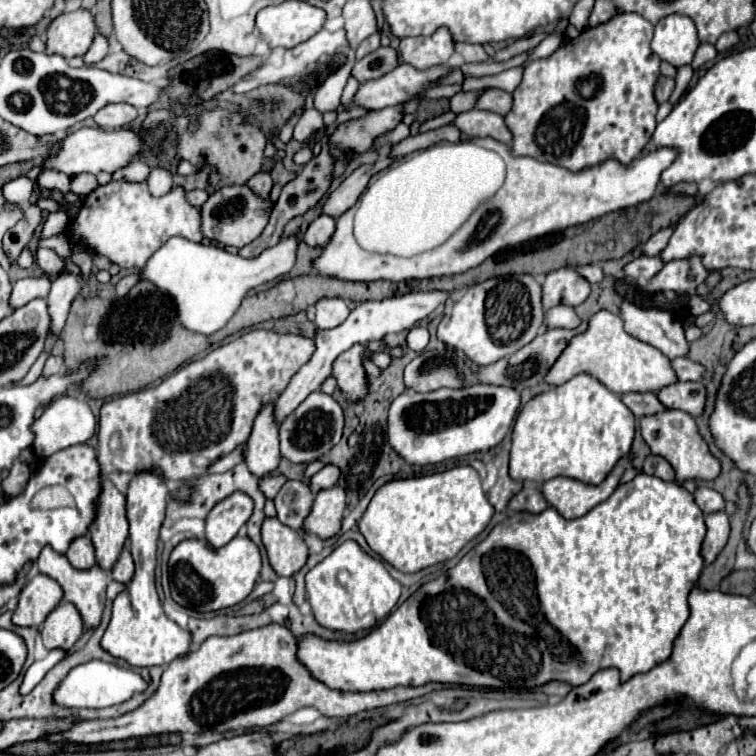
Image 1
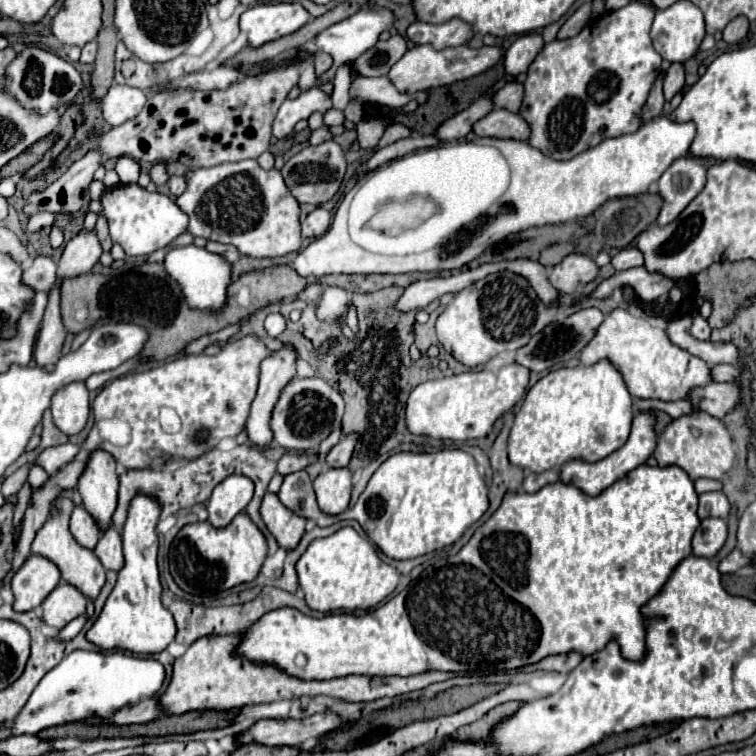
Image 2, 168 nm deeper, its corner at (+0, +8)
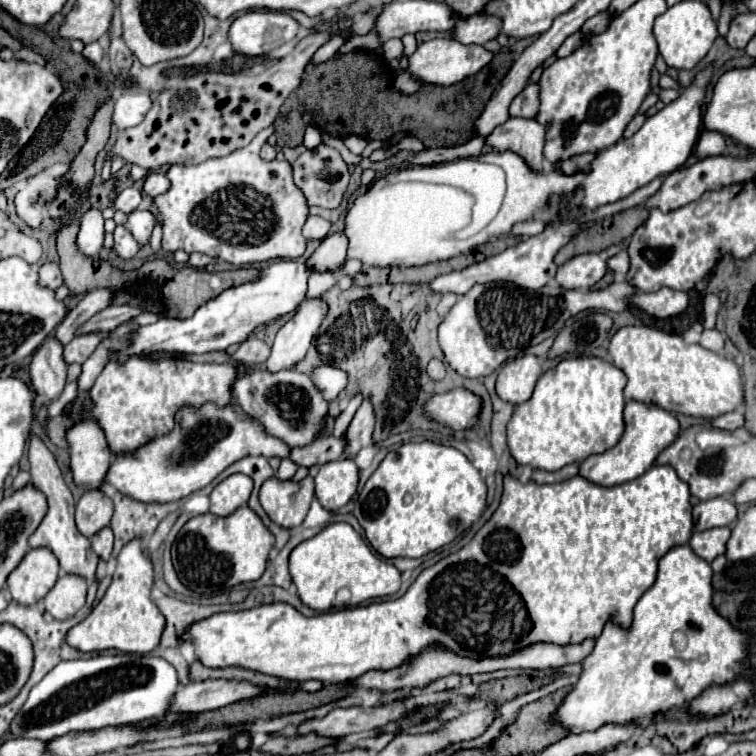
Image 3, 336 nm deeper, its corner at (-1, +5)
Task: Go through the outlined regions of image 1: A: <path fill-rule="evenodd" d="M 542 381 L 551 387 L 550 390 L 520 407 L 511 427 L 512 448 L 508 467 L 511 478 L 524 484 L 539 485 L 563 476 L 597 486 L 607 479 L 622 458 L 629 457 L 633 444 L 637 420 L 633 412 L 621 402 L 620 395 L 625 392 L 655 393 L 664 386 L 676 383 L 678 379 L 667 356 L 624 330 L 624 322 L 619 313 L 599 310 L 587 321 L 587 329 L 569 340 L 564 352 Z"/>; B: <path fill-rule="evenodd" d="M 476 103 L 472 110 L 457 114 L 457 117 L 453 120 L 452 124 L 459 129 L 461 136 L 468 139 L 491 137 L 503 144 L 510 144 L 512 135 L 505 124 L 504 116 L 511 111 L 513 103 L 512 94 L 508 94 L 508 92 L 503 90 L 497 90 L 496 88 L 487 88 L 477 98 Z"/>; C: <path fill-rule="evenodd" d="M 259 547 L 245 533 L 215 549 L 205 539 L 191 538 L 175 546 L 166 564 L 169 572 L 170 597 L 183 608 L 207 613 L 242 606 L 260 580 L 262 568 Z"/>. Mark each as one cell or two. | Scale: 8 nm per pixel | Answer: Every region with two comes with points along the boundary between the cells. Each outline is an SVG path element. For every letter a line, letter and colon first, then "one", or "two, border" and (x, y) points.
A: two, border (551, 387), (561, 385), (573, 375), (583, 372), (598, 379), (610, 391), (619, 395)
B: two, border (474, 108), (494, 111), (503, 116)
C: one

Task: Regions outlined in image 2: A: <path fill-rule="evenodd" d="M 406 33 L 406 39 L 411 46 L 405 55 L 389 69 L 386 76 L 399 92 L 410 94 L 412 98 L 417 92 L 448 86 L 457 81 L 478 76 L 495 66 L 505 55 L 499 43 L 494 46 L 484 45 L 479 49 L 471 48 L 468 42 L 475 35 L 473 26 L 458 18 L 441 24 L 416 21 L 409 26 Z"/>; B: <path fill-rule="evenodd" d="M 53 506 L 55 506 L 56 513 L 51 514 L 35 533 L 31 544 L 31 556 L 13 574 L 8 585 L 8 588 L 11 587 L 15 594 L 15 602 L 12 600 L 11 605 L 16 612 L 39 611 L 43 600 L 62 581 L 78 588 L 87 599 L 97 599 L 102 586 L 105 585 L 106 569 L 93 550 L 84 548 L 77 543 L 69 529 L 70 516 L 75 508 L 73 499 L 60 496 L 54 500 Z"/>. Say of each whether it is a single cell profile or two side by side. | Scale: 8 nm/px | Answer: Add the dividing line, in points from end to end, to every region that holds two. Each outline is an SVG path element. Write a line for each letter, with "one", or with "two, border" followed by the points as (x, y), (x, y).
A: two, border (411, 44), (430, 43), (436, 49), (467, 44)
B: two, border (32, 554), (37, 553), (48, 557), (56, 565), (62, 580)

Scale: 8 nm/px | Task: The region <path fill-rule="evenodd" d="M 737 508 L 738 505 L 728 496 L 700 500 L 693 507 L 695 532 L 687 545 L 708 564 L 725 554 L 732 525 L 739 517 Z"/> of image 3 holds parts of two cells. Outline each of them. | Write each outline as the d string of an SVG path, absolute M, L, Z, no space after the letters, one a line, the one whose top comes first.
M728 496L700 500L693 507L693 523L695 531L705 531L712 527L732 526L738 520L738 505Z
M732 526L712 527L705 531L695 531L688 546L695 555L712 563L718 556L725 554L731 536Z

